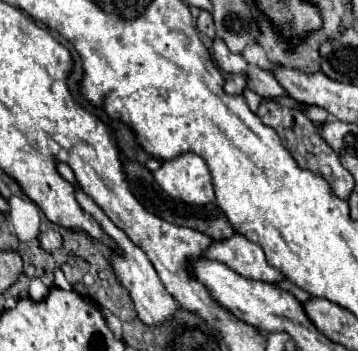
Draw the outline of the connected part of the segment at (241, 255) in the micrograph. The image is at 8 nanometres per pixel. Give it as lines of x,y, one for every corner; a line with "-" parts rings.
234,234
224,242
214,242
206,250
206,258
216,258
218,262
232,266
232,270
236,270
236,274
244,274
244,278
256,278
268,284
286,280
280,270
268,266
264,250
242,234

